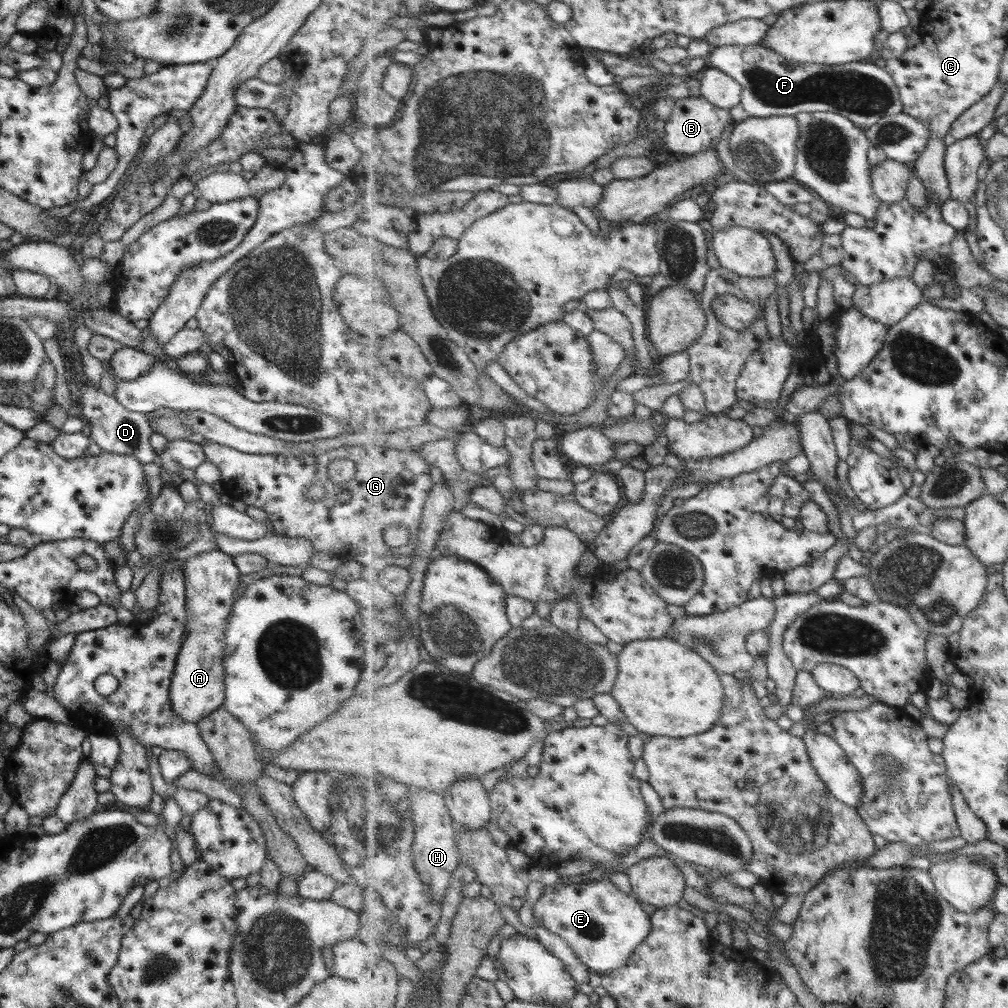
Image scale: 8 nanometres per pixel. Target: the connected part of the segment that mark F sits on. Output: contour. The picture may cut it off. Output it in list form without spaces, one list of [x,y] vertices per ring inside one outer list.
[[[759,45],[715,47],[710,50],[710,54],[711,67],[724,71],[741,84],[743,88],[741,105],[750,117],[797,117],[802,113],[834,111],[849,118],[857,127],[867,130],[889,115],[904,112],[899,87],[893,81],[892,75],[876,63],[851,62],[839,66],[797,64]]]

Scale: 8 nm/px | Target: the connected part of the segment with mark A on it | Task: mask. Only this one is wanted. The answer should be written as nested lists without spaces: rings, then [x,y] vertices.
[[[220,551],[201,552],[181,562],[184,579],[185,616],[187,635],[180,644],[168,690],[170,711],[183,722],[196,724],[215,708],[224,697],[222,638],[226,618],[233,606],[239,572],[231,557]]]

